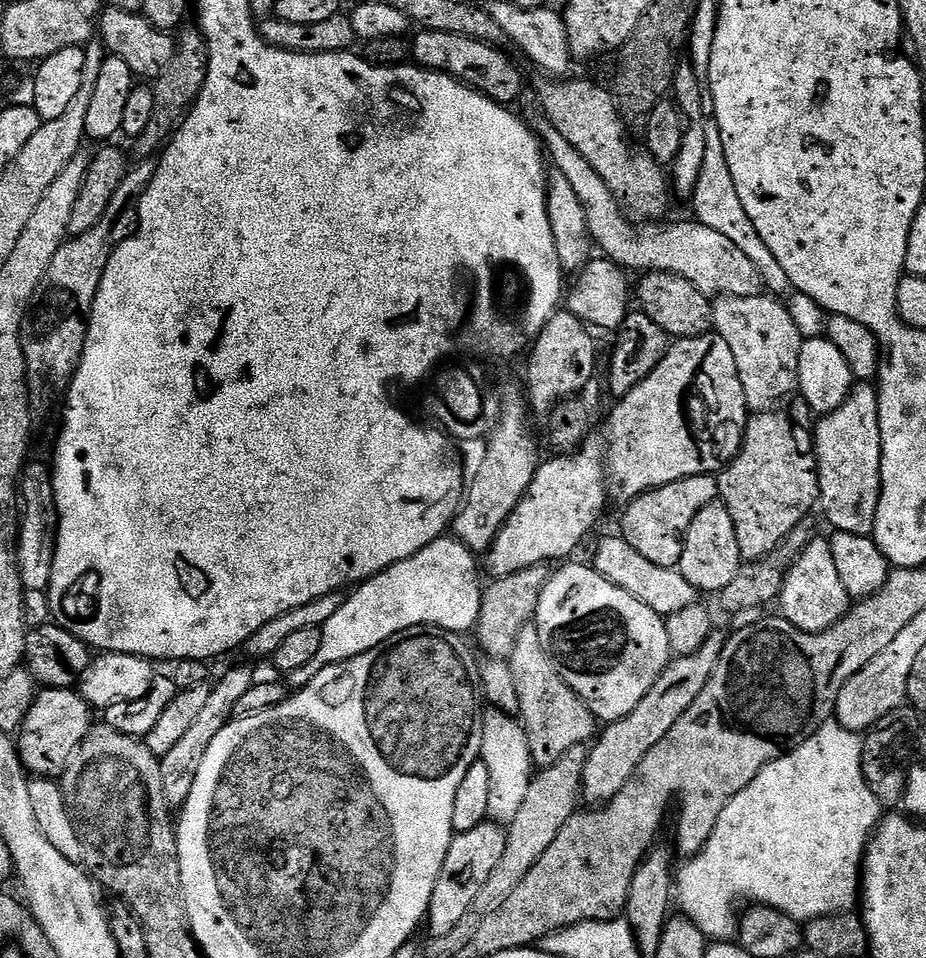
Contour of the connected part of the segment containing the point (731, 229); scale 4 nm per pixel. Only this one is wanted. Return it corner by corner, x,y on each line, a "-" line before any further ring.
714,120
704,122
706,132
706,153
704,155
704,163
698,177
695,192
690,202
694,204
693,215
697,223
709,226
712,230
718,231
718,234
725,235
729,238
734,246
741,250
750,262
757,267
758,274
762,277
765,291
773,297
783,297
782,294
791,291
791,284
786,275
786,270
778,264
777,258
770,252
770,248
766,246
762,240
762,236
758,234
754,224
750,221
750,216
746,214
746,210
742,207
741,198
734,187
734,178
731,177
730,166
726,163
725,150
722,147
721,131
718,130
718,124

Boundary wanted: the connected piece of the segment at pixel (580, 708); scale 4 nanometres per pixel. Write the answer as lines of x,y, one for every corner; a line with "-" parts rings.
535,623
528,624
522,634
518,634
507,662
514,674
514,690
518,690
518,719
524,725
532,762
537,769
550,767
562,758
562,754
571,748
587,745
597,735
596,717
584,705
584,699
574,694
574,690
570,690
570,686
566,686
564,679
554,670
546,650
542,650
542,638
538,638

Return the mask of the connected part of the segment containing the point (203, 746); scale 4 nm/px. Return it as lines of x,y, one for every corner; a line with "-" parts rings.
236,666
230,669
211,689
209,701
205,708
197,715
196,721
189,727
187,733
177,741
177,745
160,759
162,770
162,790
166,794
166,802
169,809
179,810
190,798
190,790
194,790
194,778
198,776
198,769
206,758
206,751
209,750
215,734
222,730
229,720
235,715
236,704
246,690
250,690
254,683
252,672
248,668

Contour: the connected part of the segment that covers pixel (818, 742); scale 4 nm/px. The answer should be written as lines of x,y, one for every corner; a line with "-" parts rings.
829,722
823,724
818,731
809,740
803,740
797,748
787,752
782,758
770,762
722,810
710,838
706,842
704,849
697,856
685,859
684,865
679,865
678,871
674,876
674,900
678,905
679,911
688,919
693,920
698,926
698,930
712,942
728,942
737,935
738,932
738,908
736,912
736,903
743,896
749,896
753,905
767,904
769,908
777,908
782,914
786,914
791,920
797,922
807,922
814,918
823,916
834,916
843,913
845,910
852,910
858,904
858,893
862,888
862,865
864,862
864,853
868,847
868,841
872,838
872,833
876,831
876,825
882,819
882,809
878,798
869,785
868,779
862,774
862,746
863,739
857,733
846,730
842,725

